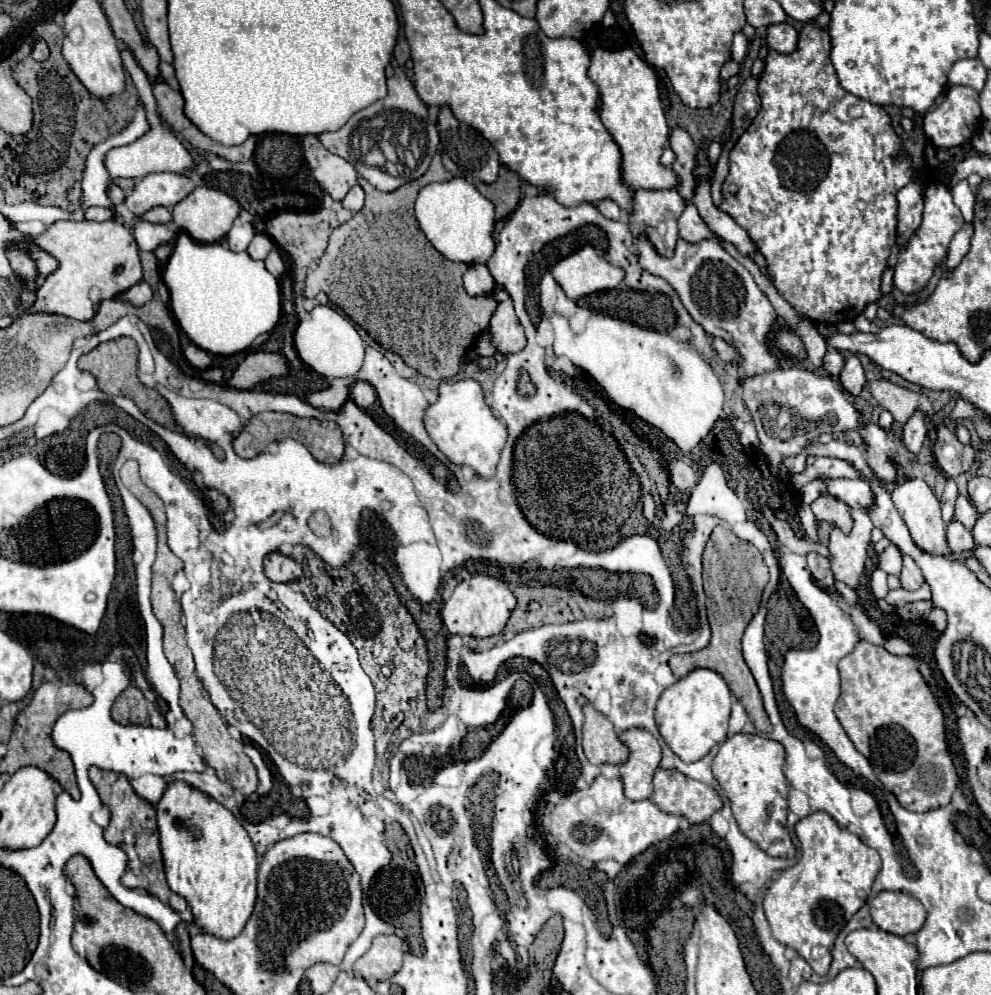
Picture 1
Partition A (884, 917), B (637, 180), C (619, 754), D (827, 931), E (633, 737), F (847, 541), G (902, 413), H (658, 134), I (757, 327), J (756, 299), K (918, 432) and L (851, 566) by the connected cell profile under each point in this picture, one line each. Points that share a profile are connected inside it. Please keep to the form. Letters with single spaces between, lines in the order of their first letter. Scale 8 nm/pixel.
A
B H
C
D
E
F L
G
I J
K

